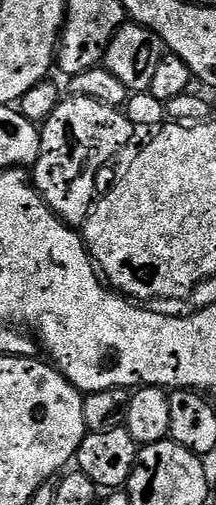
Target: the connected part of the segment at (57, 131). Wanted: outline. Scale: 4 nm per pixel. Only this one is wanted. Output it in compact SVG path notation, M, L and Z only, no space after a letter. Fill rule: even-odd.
M70 96L58 103L52 116L41 123L40 129L42 132L40 156L32 167L34 188L67 226L85 227L96 201L94 181L98 178L98 169L101 168L105 158L112 157L114 150L120 149L133 136L136 130L135 123L129 122L119 107L100 104L91 98Z

